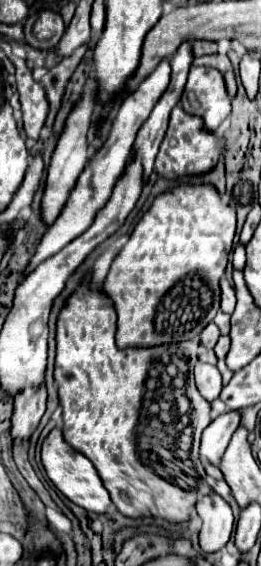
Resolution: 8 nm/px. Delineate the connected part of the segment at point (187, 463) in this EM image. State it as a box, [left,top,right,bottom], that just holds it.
[55,286,231,524]

